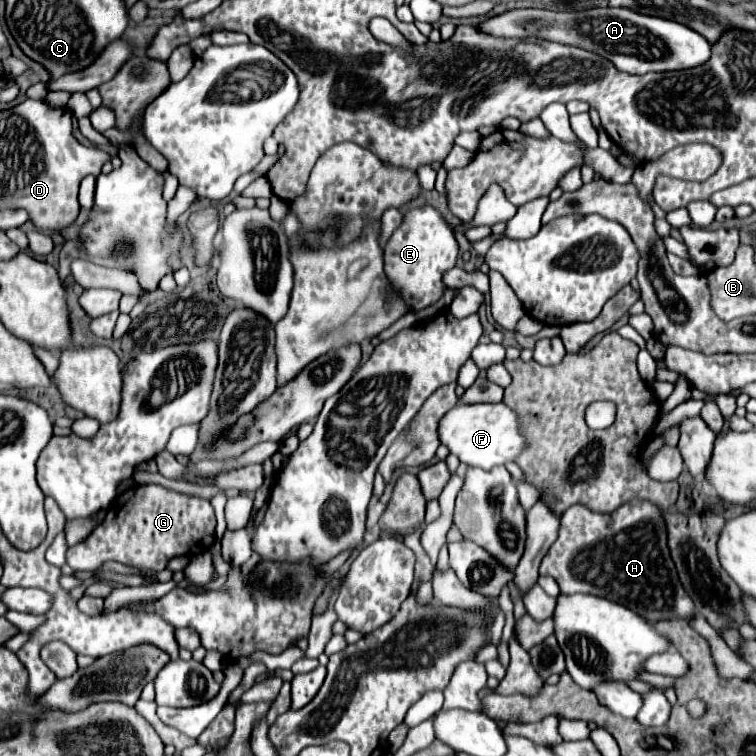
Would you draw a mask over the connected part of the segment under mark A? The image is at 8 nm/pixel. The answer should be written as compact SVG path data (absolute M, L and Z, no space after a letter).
M594 7L582 13L558 13L548 9L512 9L502 15L490 17L476 25L480 33L488 33L492 37L512 37L512 39L542 39L542 41L556 41L562 45L576 45L580 49L588 49L592 53L600 53L600 57L608 57L608 61L614 63L616 69L632 73L632 75L644 75L650 71L676 71L676 69L690 69L696 65L702 65L710 59L710 43L696 31L688 29L686 25L678 25L670 19L660 17L644 17L642 13L636 13L632 9L624 7Z

